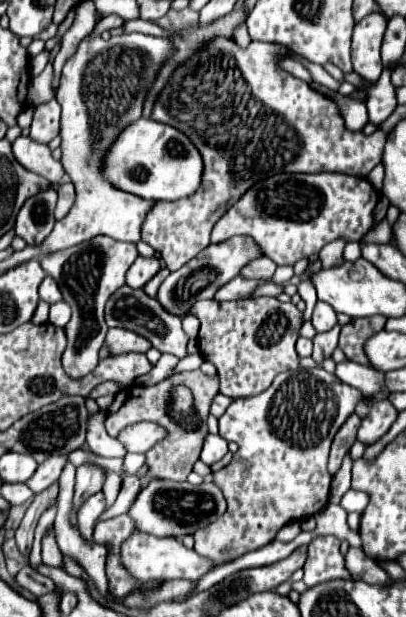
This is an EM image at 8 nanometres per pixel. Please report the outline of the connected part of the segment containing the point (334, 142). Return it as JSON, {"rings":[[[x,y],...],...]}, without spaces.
{"rings":[[[217,36],[189,60],[179,64],[171,74],[169,84],[159,92],[151,118],[181,130],[203,158],[201,188],[193,196],[175,202],[155,202],[141,226],[141,240],[163,254],[165,266],[171,272],[179,270],[209,246],[214,224],[255,182],[275,176],[277,172],[341,172],[367,178],[381,162],[386,135],[380,129],[369,136],[347,130],[343,118],[337,114],[337,104],[331,98],[279,68],[279,60],[287,56],[285,46],[251,42],[247,48],[241,48],[233,40]]]}

